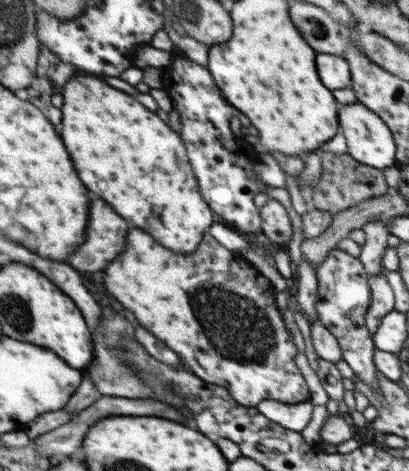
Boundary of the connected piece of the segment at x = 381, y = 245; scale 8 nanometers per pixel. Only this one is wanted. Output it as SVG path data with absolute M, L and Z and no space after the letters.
M372 220L362 226L361 230L365 233L365 245L358 259L364 264L366 273L369 277L385 274L386 270L382 265L385 251L389 249L387 237L390 232L384 225L383 220Z

